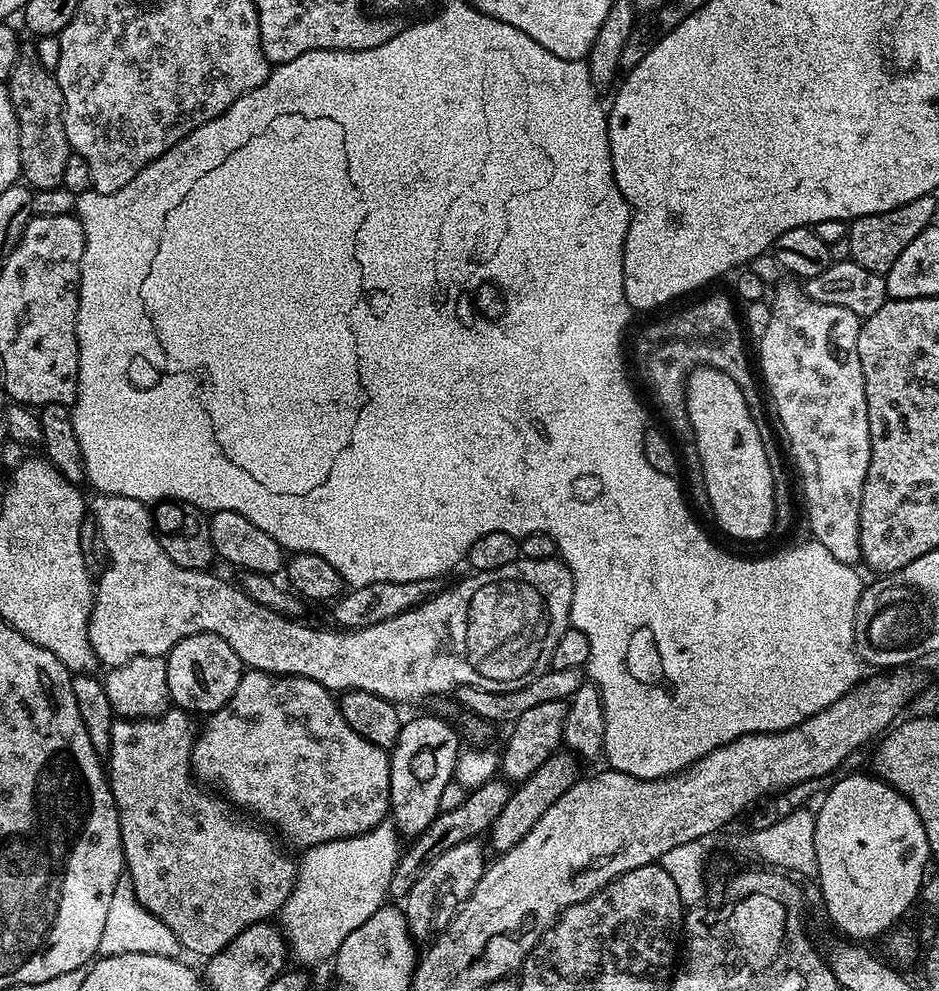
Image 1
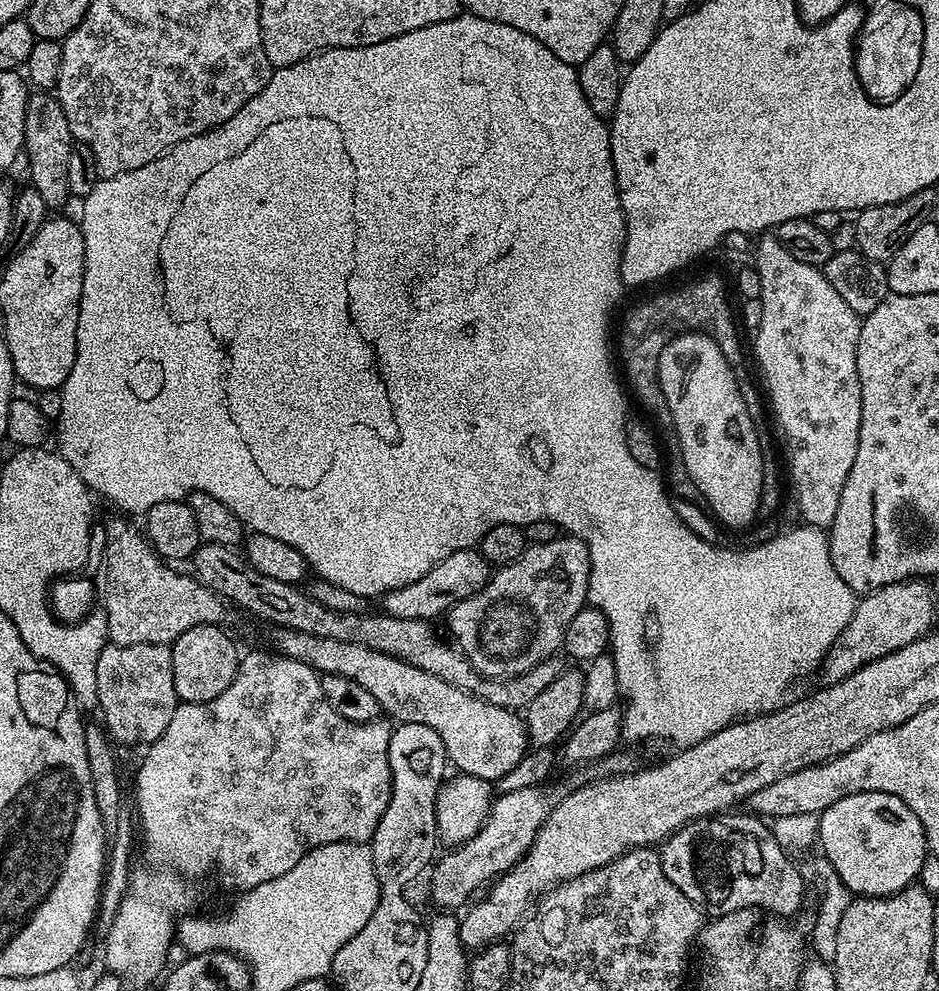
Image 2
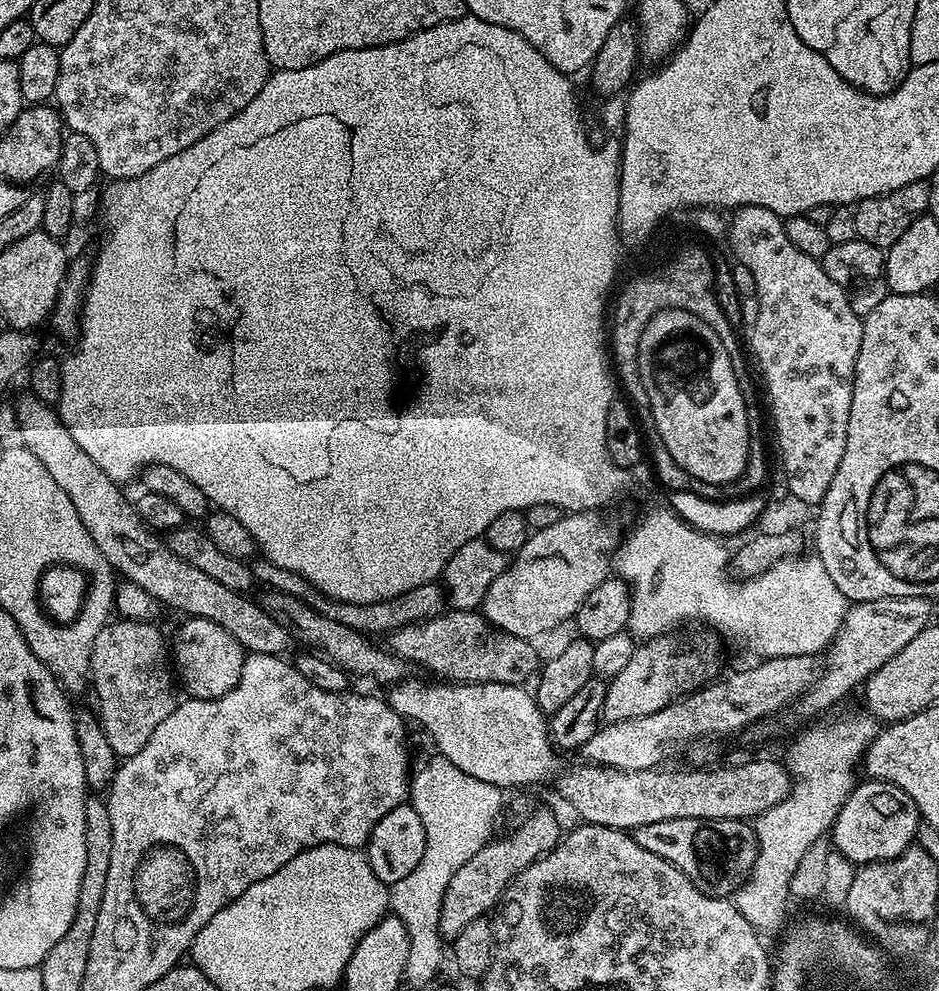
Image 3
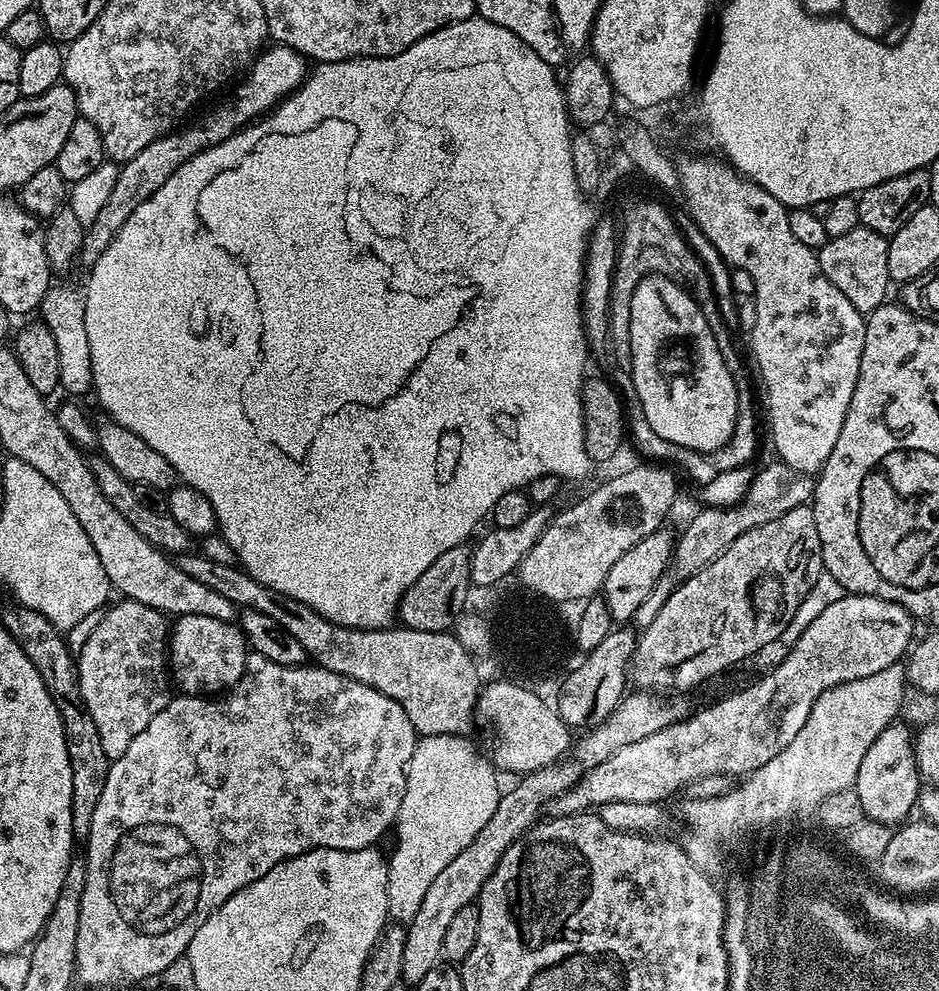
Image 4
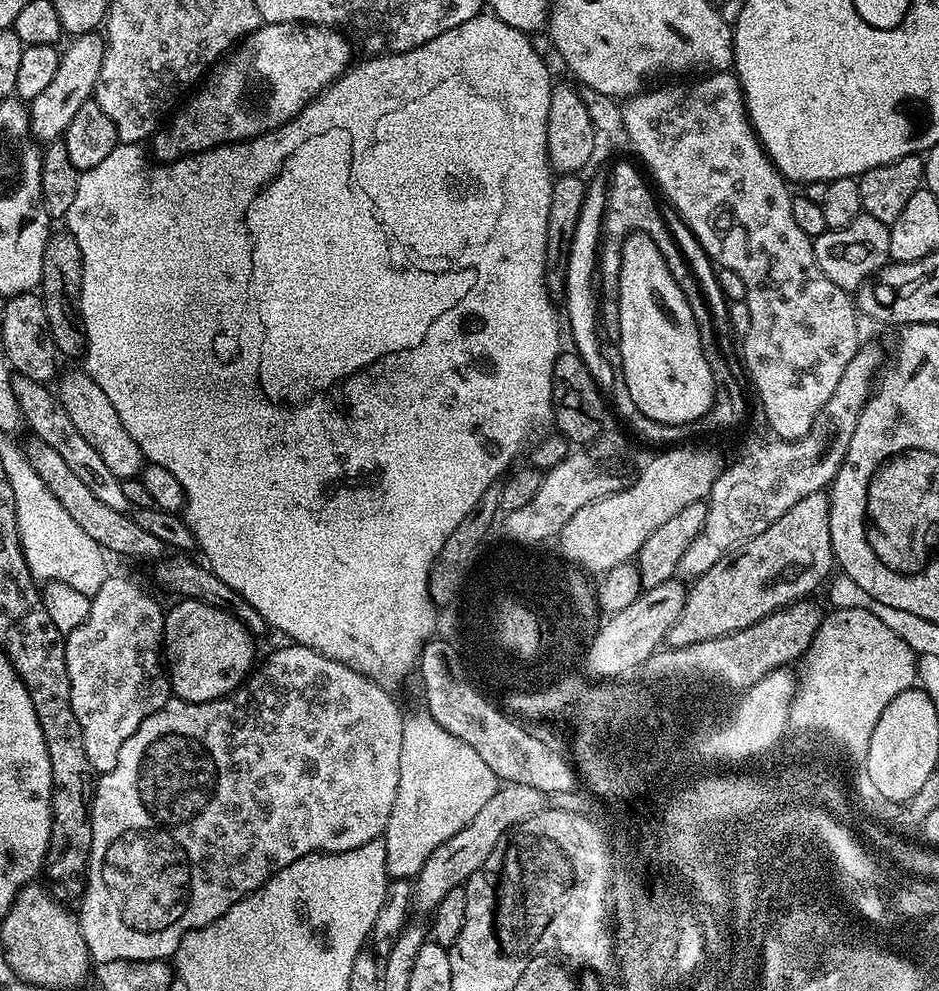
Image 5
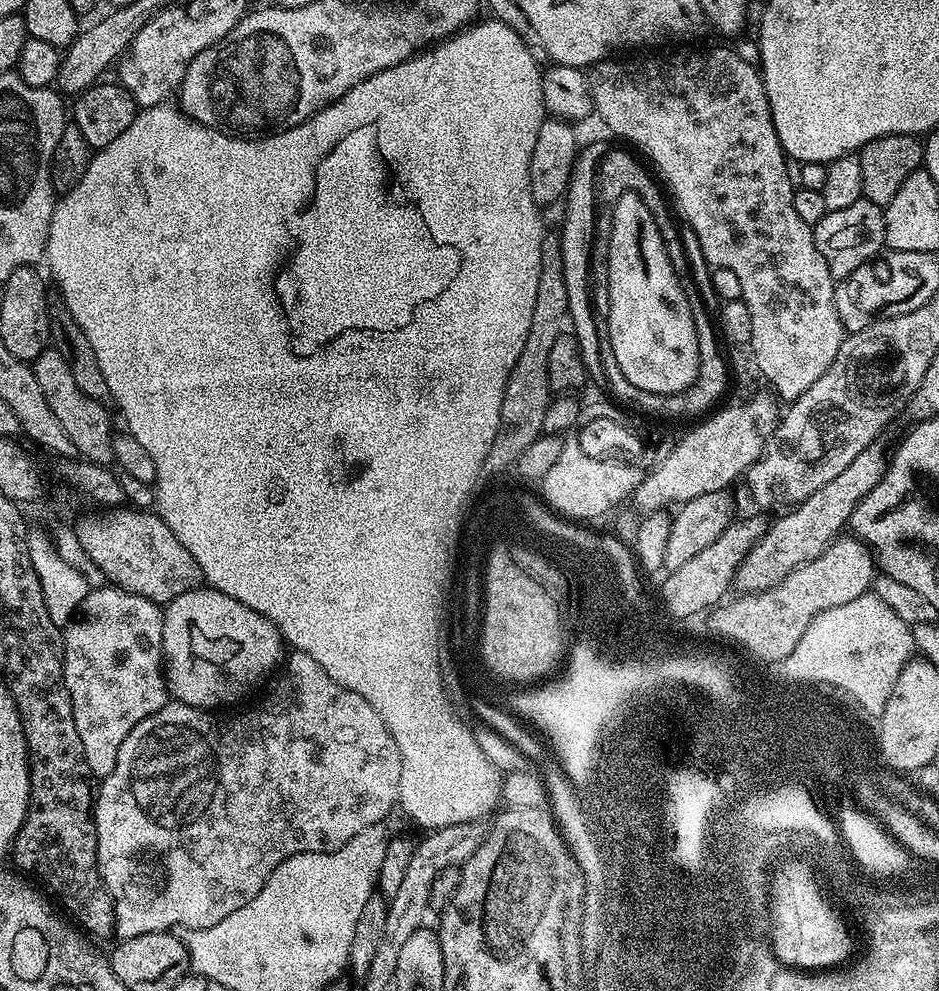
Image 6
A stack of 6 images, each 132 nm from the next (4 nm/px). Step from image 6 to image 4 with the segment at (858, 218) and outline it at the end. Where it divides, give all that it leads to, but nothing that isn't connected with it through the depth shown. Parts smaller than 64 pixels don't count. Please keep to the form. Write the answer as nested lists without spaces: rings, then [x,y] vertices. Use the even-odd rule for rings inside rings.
[[[861,226],[850,230],[850,234],[838,234],[829,238],[818,250],[820,273],[830,278],[830,282],[834,282],[842,294],[846,294],[850,306],[854,306],[854,310],[861,314],[873,312],[889,299],[890,281],[886,270],[888,241],[889,237]]]

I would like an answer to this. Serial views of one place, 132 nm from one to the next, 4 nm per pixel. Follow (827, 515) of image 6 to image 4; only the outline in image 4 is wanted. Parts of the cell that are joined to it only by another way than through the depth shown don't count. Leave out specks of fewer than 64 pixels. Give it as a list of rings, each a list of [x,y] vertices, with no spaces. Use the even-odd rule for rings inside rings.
[[[801,506],[794,510],[786,510],[786,514],[774,518],[774,522],[754,526],[754,530],[734,538],[734,542],[730,542],[727,550],[722,554],[718,554],[718,558],[714,558],[714,562],[710,562],[705,568],[699,568],[693,576],[687,577],[683,582],[677,583],[673,587],[670,598],[666,598],[666,602],[662,602],[662,610],[658,610],[658,615],[655,616],[654,622],[650,622],[650,626],[646,626],[639,633],[636,648],[632,652],[632,663],[630,665],[631,683],[637,689],[645,692],[672,694],[675,693],[675,688],[680,692],[688,692],[691,688],[698,687],[703,680],[712,680],[715,676],[722,675],[727,668],[732,668],[735,664],[742,663],[747,656],[752,656],[755,652],[760,652],[763,648],[770,647],[775,640],[779,641],[783,637],[786,626],[794,618],[798,606],[802,606],[802,602],[812,593],[816,585],[821,583],[823,572],[822,542],[818,542],[818,526],[814,522],[811,507]]]

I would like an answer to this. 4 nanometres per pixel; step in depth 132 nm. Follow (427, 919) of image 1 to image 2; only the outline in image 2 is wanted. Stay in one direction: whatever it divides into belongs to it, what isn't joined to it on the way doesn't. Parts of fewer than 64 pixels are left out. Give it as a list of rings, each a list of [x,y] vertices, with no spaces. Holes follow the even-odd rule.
[[[548,786],[512,790],[497,795],[478,834],[474,834],[474,838],[470,838],[455,850],[445,851],[448,853],[435,861],[431,869],[432,900],[440,907],[437,909],[456,910],[452,908],[460,907],[463,909],[469,903],[468,895],[471,892],[478,891],[480,887],[483,889],[489,882],[510,871],[528,853],[538,830],[544,825],[557,803],[558,796],[555,796]]]

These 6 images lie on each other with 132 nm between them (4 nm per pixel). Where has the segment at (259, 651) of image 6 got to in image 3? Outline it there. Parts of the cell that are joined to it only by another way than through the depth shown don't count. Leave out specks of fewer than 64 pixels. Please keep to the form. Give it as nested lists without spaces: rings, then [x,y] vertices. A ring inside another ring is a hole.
[[[197,616],[185,619],[185,624],[176,632],[176,644],[171,645],[170,656],[174,661],[174,672],[184,683],[189,697],[197,700],[217,700],[222,694],[230,694],[242,678],[245,650],[231,634],[222,630],[218,622],[210,622]]]

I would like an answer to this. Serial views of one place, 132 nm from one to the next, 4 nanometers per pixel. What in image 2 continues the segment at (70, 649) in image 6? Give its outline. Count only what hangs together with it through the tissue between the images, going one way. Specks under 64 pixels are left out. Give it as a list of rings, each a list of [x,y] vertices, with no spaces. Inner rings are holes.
[[[107,643],[102,654],[98,654],[98,712],[101,712],[102,723],[109,736],[117,745],[153,744],[170,726],[170,718],[174,718],[177,706],[174,690],[174,666],[172,665],[172,649],[167,644],[139,644],[138,646],[122,646]]]

